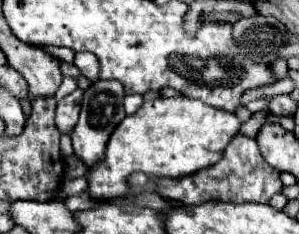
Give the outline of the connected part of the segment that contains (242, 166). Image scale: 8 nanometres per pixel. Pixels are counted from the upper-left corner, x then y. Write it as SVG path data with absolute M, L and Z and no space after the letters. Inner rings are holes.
M235 134L233 140L223 150L223 156L217 164L207 166L203 170L197 170L189 176L181 178L165 178L165 180L147 180L147 176L133 174L129 178L129 184L133 184L133 194L151 190L159 196L183 204L201 204L207 200L225 200L225 202L261 202L267 204L275 194L283 190L281 172L269 164L265 164L255 138Z

